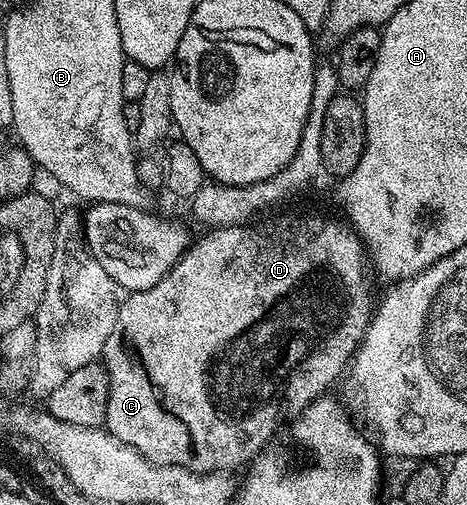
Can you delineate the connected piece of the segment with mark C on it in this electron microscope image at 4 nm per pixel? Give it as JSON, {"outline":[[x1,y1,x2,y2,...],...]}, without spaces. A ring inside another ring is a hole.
{"outline":[[121,319,115,320,117,331,109,335,109,345,104,345,101,364,107,370,109,395,107,396,107,415,105,429,123,443,132,445,147,461,154,457,187,457,187,437,183,427,175,421,177,415,153,395,139,359,143,359,141,349,125,331]]}

